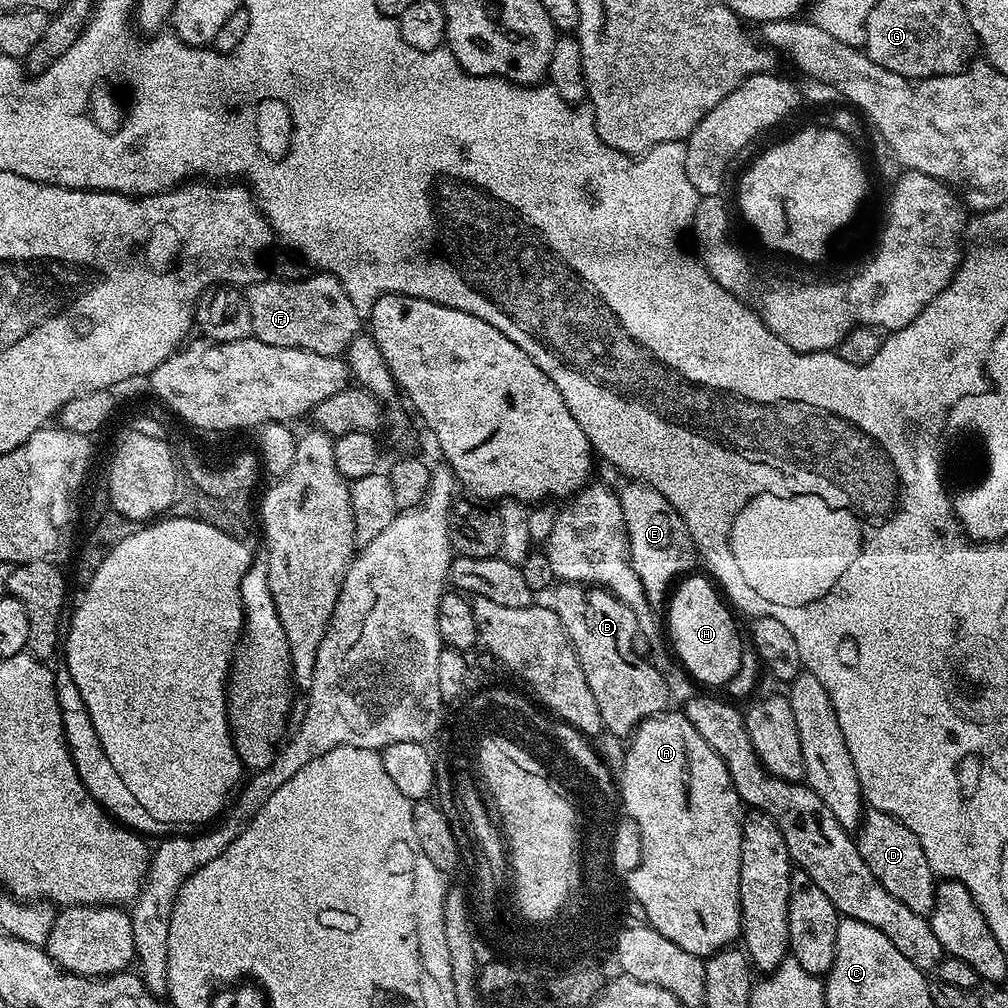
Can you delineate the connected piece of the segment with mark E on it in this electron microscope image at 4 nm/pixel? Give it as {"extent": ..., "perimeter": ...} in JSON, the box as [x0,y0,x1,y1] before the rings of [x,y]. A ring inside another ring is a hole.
{"extent":[618,482,698,605],"perimeter":[[[628,482],[625,485],[624,489],[619,489],[618,495],[622,502],[622,514],[626,518],[632,565],[642,578],[649,604],[663,605],[674,581],[693,571],[692,563],[698,560],[696,545],[678,510],[674,510],[672,503],[658,494],[658,490],[639,482]]]}

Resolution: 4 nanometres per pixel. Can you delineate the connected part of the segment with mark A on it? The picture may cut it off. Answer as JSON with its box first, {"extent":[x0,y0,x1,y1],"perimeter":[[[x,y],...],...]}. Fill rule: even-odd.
{"extent":[618,710,745,958],"perimeter":[[[665,710],[659,716],[651,716],[636,727],[626,744],[624,772],[618,776],[618,796],[622,801],[623,811],[625,808],[632,815],[632,820],[640,831],[640,865],[629,874],[628,888],[632,891],[631,899],[642,902],[643,909],[646,910],[646,921],[658,930],[658,934],[670,938],[674,946],[682,946],[682,950],[690,954],[707,958],[729,947],[735,941],[732,939],[740,936],[740,847],[745,813],[740,812],[742,801],[738,790],[734,790],[734,782],[730,778],[730,770],[726,770],[726,762],[722,762],[722,758],[714,754],[706,738],[702,738],[702,734],[698,734],[698,730],[690,726],[690,718],[686,718],[683,711],[672,711]]]}

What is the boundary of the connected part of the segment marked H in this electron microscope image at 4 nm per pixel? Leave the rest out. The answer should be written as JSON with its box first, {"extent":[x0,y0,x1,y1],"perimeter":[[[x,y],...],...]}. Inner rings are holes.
{"extent":[667,575,745,686],"perimeter":[[[685,575],[675,585],[667,601],[668,632],[672,635],[677,658],[698,683],[727,686],[742,662],[745,645],[740,644],[740,632],[736,629],[735,618],[732,617],[733,609],[726,603],[717,585],[707,575],[696,575]]]}

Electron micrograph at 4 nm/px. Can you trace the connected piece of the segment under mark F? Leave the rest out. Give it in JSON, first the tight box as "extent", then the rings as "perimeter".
{"extent":[246,272,362,356],"perimeter":[[[326,272],[305,275],[303,280],[265,278],[259,284],[247,285],[246,295],[252,336],[270,346],[301,348],[323,356],[340,356],[347,353],[352,339],[361,331],[362,314],[354,302],[350,302],[350,294],[342,290],[338,278]]]}

